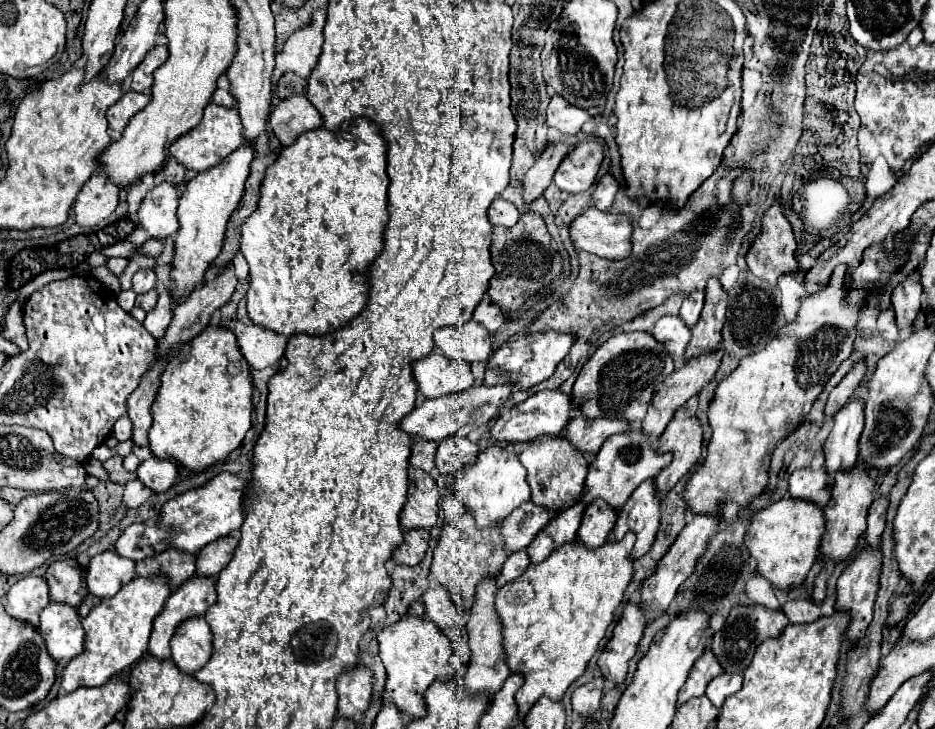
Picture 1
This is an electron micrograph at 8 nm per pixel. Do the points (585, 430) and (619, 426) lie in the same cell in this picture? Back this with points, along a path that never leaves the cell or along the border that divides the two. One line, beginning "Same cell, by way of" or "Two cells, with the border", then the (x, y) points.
Same cell, by way of (601, 426)

